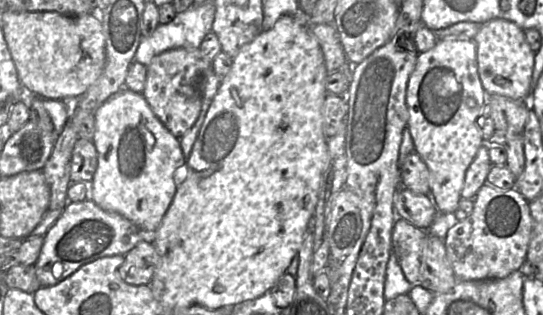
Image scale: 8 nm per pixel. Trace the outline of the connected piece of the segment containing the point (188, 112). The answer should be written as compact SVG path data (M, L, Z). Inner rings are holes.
M175 48L155 56L147 65L142 94L155 116L178 139L190 130L199 116L202 95L198 81L211 63L198 48Z

